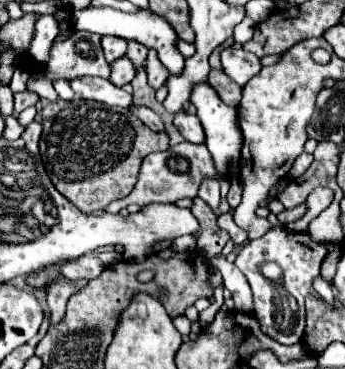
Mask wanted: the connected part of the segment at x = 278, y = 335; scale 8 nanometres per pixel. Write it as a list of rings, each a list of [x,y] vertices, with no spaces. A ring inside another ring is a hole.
[[[275,214],[267,217],[275,227],[259,239],[249,241],[237,255],[235,265],[245,273],[255,299],[255,317],[261,331],[283,345],[295,345],[303,337],[305,327],[305,297],[313,291],[313,277],[319,275],[321,263],[327,255],[323,243],[315,243],[307,233],[291,233],[279,225]],[[265,261],[273,261],[281,267],[281,281],[275,283],[263,275]]]

